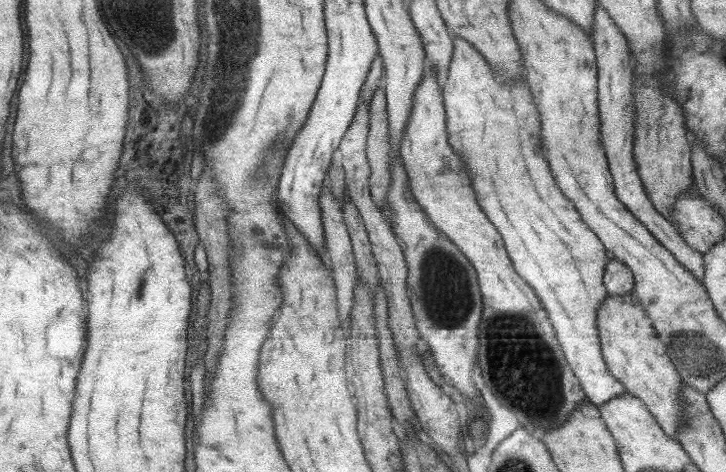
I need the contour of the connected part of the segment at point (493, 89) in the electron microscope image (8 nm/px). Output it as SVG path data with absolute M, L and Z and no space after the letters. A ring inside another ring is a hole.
M454 37L452 60L444 77L444 104L447 104L450 142L470 172L476 200L502 235L515 271L534 289L548 311L556 338L585 396L592 404L600 406L625 394L624 384L612 375L602 356L596 326L598 308L609 294L603 281L609 258L602 241L554 182L542 152L540 114L536 112L528 84L522 80L502 82L492 70L492 64L488 64L476 47Z

